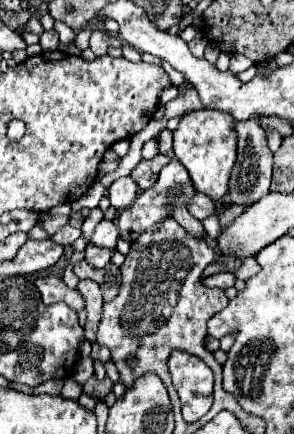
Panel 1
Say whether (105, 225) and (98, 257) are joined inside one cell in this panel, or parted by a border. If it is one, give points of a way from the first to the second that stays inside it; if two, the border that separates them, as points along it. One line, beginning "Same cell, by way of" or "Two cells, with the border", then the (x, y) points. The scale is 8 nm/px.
Two cells, with the border (91, 241), (91, 243), (94, 243), (97, 247), (115, 251)

